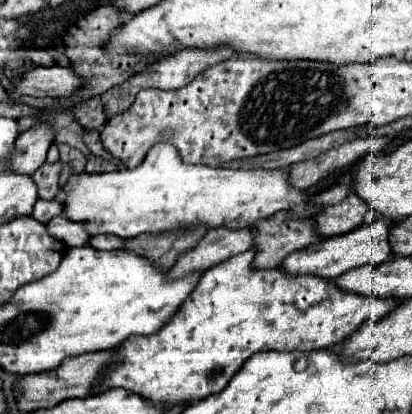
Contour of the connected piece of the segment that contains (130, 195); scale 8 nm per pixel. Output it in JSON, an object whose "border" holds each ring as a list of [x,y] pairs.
{"border":[[[156,144],[136,168],[124,168],[102,174],[76,174],[62,188],[64,216],[72,222],[88,222],[88,232],[114,234],[118,238],[134,238],[138,234],[154,234],[156,230],[174,230],[176,226],[252,226],[258,220],[270,218],[276,212],[288,212],[290,208],[308,208],[304,192],[296,190],[288,182],[286,170],[228,170],[212,168],[204,164],[184,164],[180,154],[170,144]]]}

